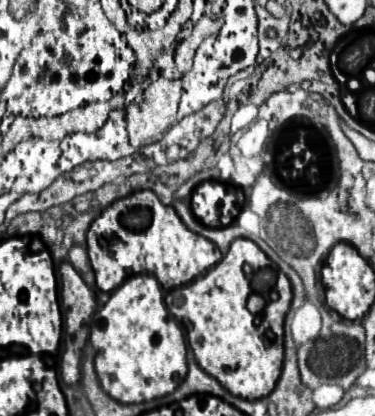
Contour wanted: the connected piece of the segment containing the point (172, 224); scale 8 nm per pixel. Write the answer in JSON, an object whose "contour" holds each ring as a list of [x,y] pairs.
{"contour":[[[146,189],[118,199],[90,225],[88,257],[96,275],[96,287],[112,293],[124,279],[142,273],[154,275],[164,289],[186,285],[214,267],[222,253],[210,239],[190,231],[170,205],[164,205],[154,191]]]}

